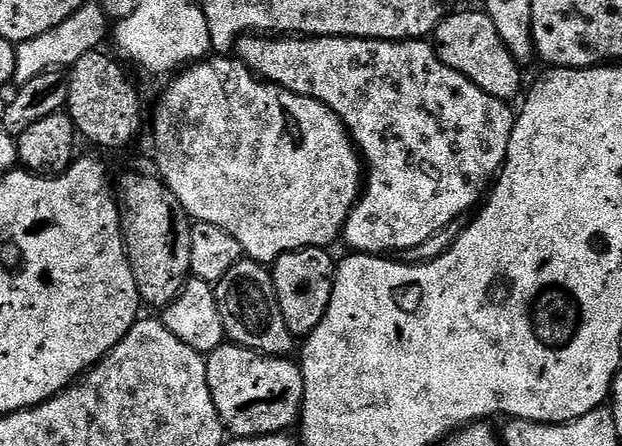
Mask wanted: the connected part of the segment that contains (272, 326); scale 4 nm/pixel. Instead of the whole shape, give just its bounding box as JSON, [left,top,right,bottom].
[213,258,295,357]

